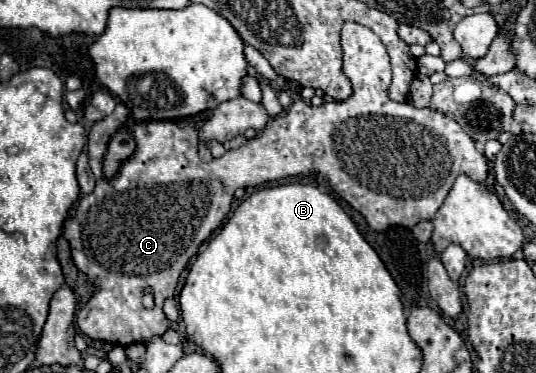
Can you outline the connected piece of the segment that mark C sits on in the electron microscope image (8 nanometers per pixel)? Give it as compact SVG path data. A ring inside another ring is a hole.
M345 22L341 30L341 46L343 72L353 82L351 98L321 106L311 106L303 100L297 100L283 114L275 116L273 122L269 122L259 132L259 136L247 140L237 150L225 152L225 156L221 158L213 158L211 162L201 162L201 158L197 156L195 128L181 126L169 120L137 122L131 118L129 110L123 104L119 104L111 116L93 124L87 148L89 166L95 174L97 184L91 194L79 198L77 210L71 218L67 218L63 226L63 236L71 244L71 254L77 268L87 274L93 286L97 286L97 292L77 314L77 326L85 336L123 348L147 342L153 336L163 336L169 328L169 320L163 314L163 302L167 298L173 298L179 276L191 256L197 254L199 246L227 218L233 202L233 192L237 188L255 188L293 176L321 174L345 202L349 202L357 212L363 214L371 230L383 232L395 225L413 228L421 220L433 220L459 174L465 174L475 182L485 182L489 174L489 160L483 152L475 148L475 140L453 118L431 108L419 110L409 102L393 102L387 96L391 84L389 54L383 42L367 26L361 26L357 22ZM121 128L127 128L133 134L137 148L135 154L121 164L119 174L107 180L101 170L103 156L111 136ZM147 286L153 288L155 294L153 310L145 310L141 304L141 294Z

